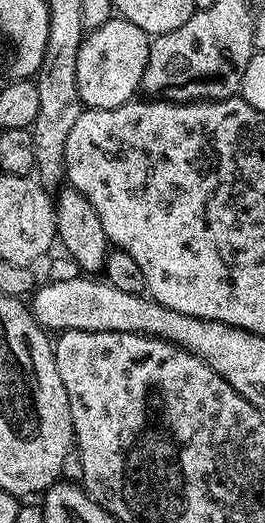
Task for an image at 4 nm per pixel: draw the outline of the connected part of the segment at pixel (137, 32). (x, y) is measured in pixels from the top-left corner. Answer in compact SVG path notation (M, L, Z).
M113 17L89 32L76 57L76 85L83 104L90 109L116 109L131 102L137 96L134 94L139 94L151 42L140 25L121 17Z

